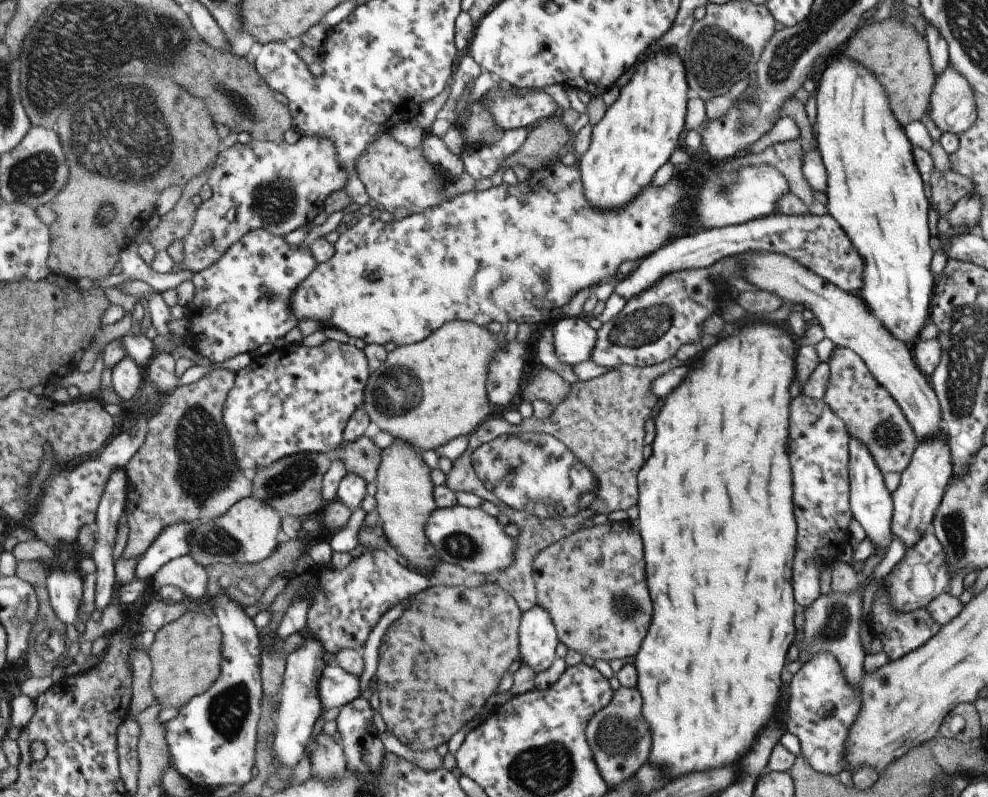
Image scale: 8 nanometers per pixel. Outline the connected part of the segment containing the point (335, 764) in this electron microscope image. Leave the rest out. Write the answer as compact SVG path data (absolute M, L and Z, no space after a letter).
M321 731L315 740L310 741L309 756L313 764L312 772L317 776L333 780L345 774L346 760L343 760L343 752L327 732Z

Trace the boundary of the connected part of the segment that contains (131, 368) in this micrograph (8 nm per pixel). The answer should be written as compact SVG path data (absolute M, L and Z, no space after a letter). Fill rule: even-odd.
M126 357L112 369L112 387L123 400L133 400L145 380L145 370L133 358Z

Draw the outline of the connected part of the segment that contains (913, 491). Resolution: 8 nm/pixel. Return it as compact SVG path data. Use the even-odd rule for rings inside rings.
M935 434L929 440L916 443L909 464L900 472L900 481L891 495L892 514L890 530L892 536L900 539L905 550L909 550L919 538L931 532L932 520L939 503L941 502L945 487L951 477L951 456L947 448L946 435Z

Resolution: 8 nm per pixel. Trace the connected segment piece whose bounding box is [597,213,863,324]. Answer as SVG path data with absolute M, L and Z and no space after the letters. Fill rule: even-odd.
M775 213L742 224L709 230L694 230L675 238L673 242L667 242L662 248L657 248L651 255L644 257L634 265L625 277L619 277L613 282L613 292L605 300L603 304L605 308L597 318L602 324L608 322L619 313L619 310L623 309L625 302L631 296L635 296L641 290L647 290L651 284L655 284L661 276L669 272L707 268L725 256L737 255L745 251L783 254L792 260L797 260L801 266L809 268L819 278L823 278L829 284L847 293L853 294L859 291L863 284L861 282L863 262L859 254L855 252L855 248L851 246L845 232L828 213L822 216Z

